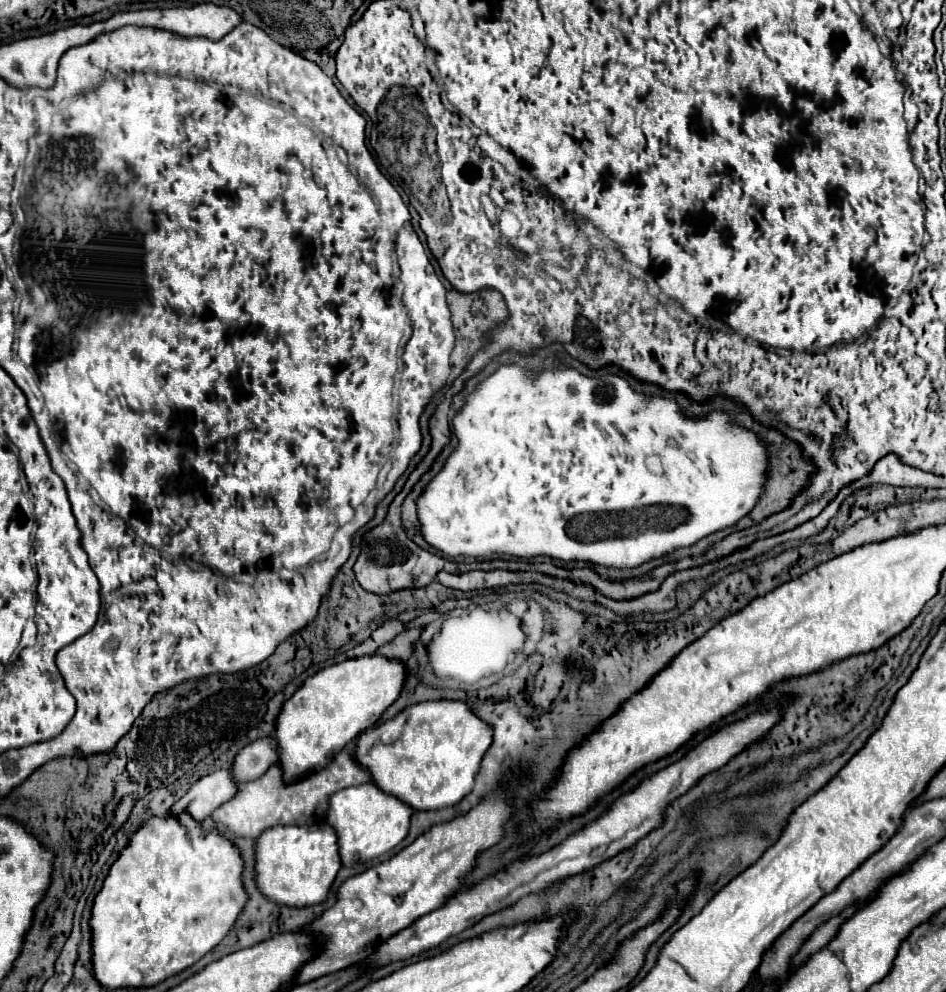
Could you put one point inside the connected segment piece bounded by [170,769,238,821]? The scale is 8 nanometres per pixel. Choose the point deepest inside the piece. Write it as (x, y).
(211, 791)

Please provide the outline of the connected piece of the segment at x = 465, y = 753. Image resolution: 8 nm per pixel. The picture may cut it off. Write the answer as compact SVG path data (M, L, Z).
M424 701L394 719L364 731L354 743L354 759L370 771L370 781L414 811L458 805L472 789L492 731L462 701Z

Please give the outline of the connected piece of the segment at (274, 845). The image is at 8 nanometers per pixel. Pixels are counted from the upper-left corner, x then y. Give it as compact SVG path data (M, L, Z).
M314 823L306 827L270 827L258 839L254 847L254 871L260 893L286 907L306 907L322 903L330 891L330 885L338 873L338 845L334 829L326 823Z

